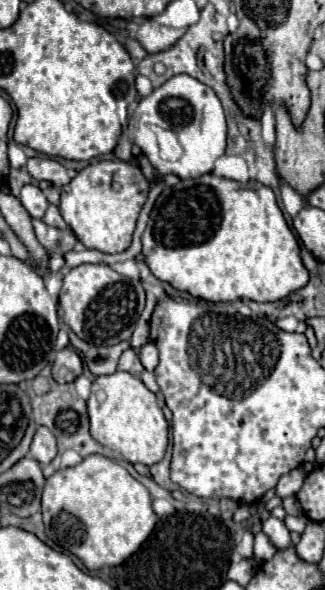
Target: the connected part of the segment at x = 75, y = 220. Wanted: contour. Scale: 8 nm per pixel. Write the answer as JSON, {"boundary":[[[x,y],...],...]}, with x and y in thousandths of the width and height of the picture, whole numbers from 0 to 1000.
{"boundary":[[[314,269],[258,283],[209,314],[185,324],[185,361],[197,375],[222,385],[234,402],[265,422],[295,422],[314,429],[375,429],[400,419],[406,395],[431,354],[455,334],[462,307],[443,300],[437,286],[412,276],[382,276],[369,269]]]}

